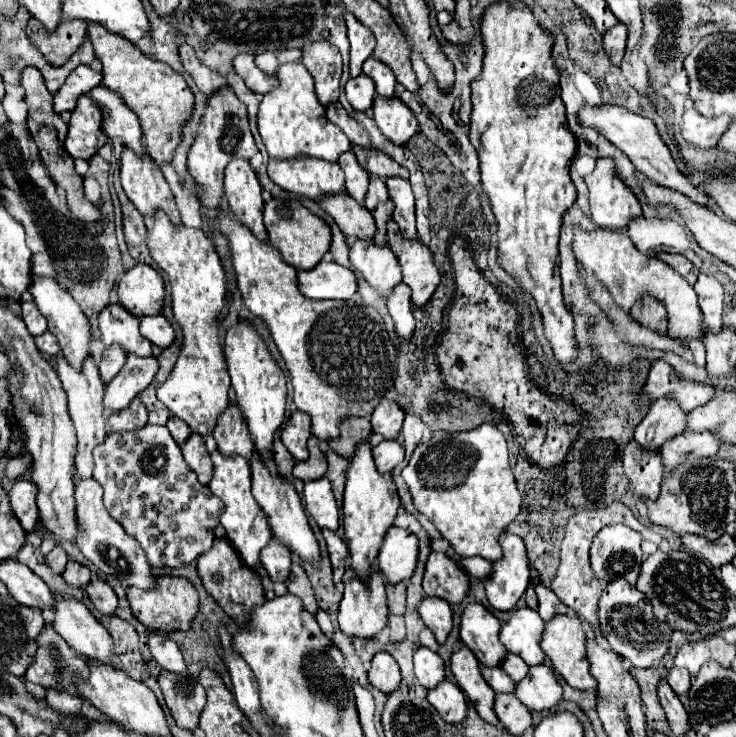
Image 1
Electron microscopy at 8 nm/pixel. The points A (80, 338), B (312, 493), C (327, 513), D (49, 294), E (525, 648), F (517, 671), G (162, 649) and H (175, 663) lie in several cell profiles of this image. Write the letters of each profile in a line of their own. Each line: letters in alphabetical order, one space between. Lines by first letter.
A D
B C
E
F
G H

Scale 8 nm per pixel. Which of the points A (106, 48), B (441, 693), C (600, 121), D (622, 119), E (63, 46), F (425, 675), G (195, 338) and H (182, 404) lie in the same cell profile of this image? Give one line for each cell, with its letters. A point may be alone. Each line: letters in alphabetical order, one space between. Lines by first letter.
A
B
C D
E
F
G H

